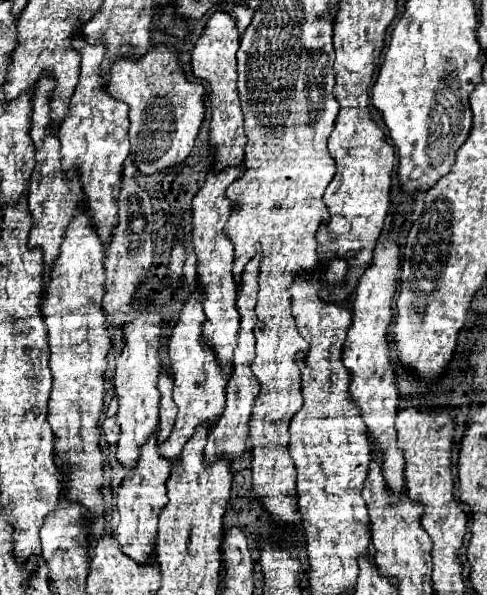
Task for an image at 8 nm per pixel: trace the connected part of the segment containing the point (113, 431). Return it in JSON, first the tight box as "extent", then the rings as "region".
{"extent":[101,416,119,444],"region":[[[115,416],[105,418],[103,424],[101,424],[101,430],[103,430],[103,436],[105,436],[107,444],[115,444],[119,440],[119,424],[117,424]]]}

